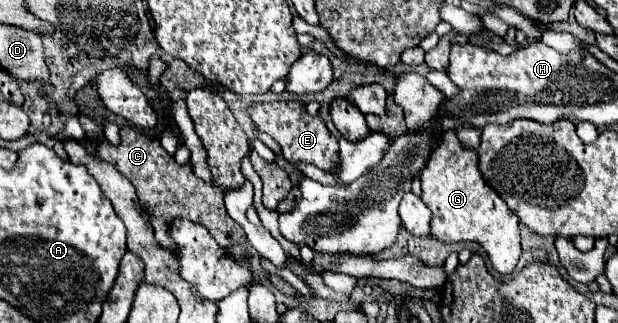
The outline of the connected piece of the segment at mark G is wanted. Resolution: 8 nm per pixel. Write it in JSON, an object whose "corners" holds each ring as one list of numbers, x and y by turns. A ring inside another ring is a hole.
{"corners":[[440,130,434,138,432,154,420,170,422,200,432,212,430,234,444,242,474,240,484,246,492,266,500,274,510,274,520,258,520,220,506,202,490,188,478,168,478,152,460,144,456,132]]}

